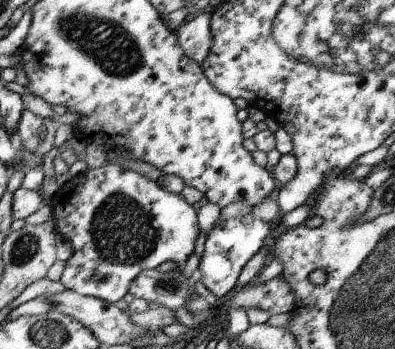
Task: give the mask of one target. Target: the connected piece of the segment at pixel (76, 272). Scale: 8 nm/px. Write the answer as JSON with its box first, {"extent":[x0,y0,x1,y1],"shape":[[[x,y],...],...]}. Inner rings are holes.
{"extent":[49,161,201,305],"shape":[[[107,161],[101,168],[87,169],[61,186],[49,200],[56,231],[70,242],[73,255],[66,261],[60,281],[79,295],[101,298],[123,305],[122,298],[139,272],[155,269],[162,262],[174,262],[177,268],[194,253],[201,230],[197,213],[181,194],[168,192],[139,173],[120,168],[119,161]]]}

